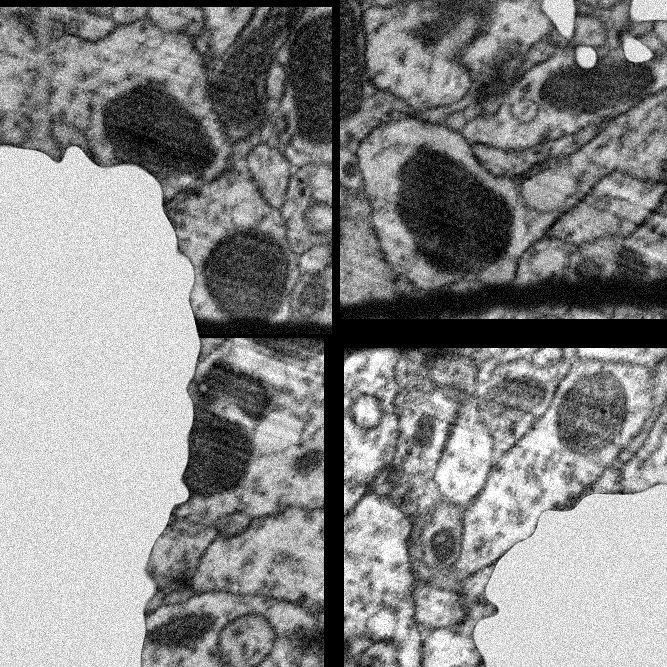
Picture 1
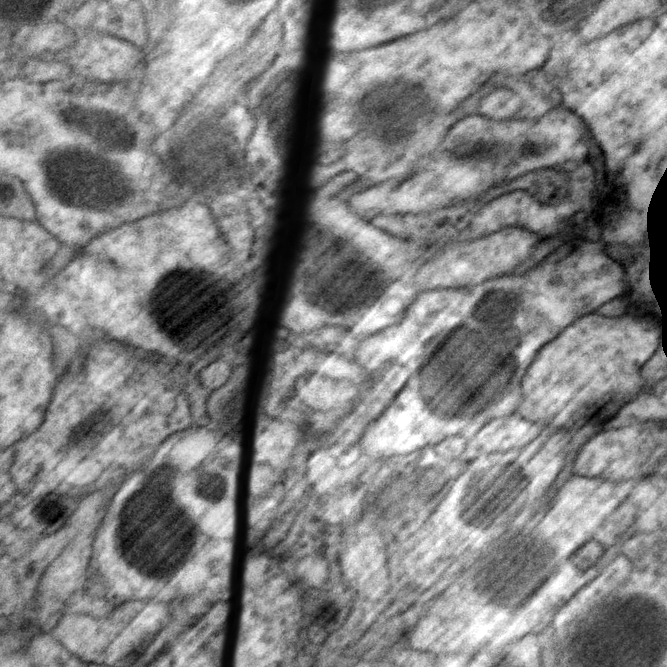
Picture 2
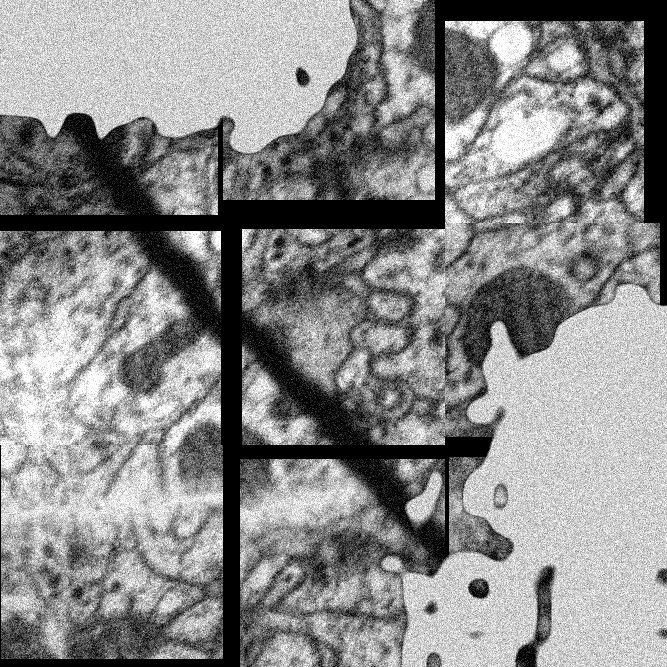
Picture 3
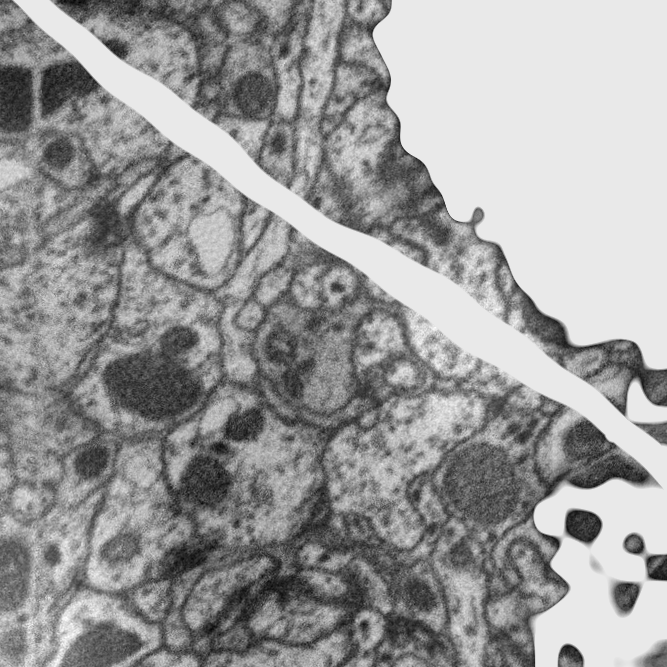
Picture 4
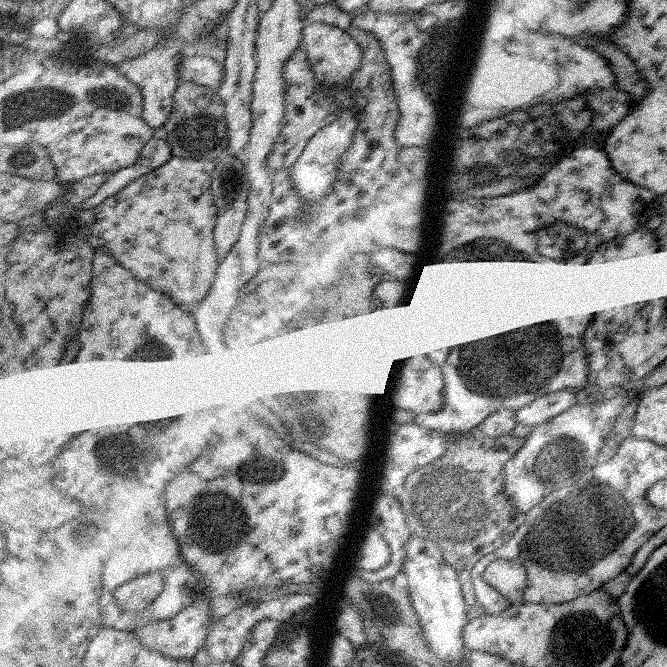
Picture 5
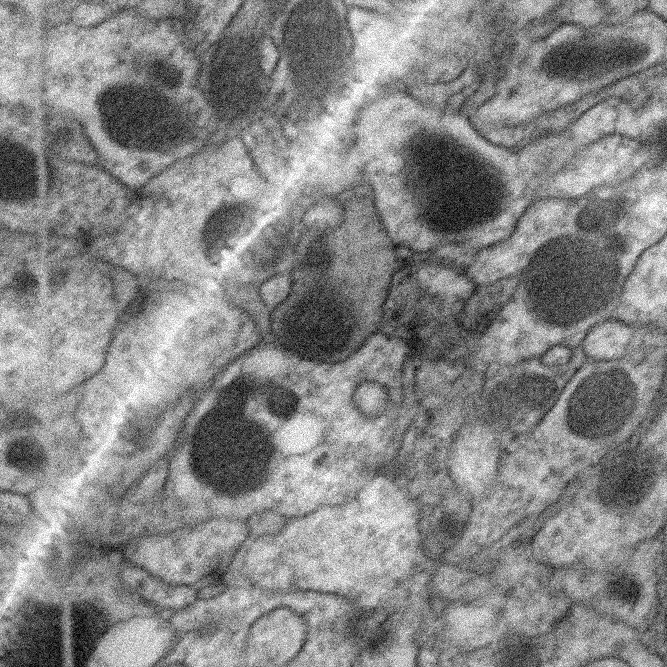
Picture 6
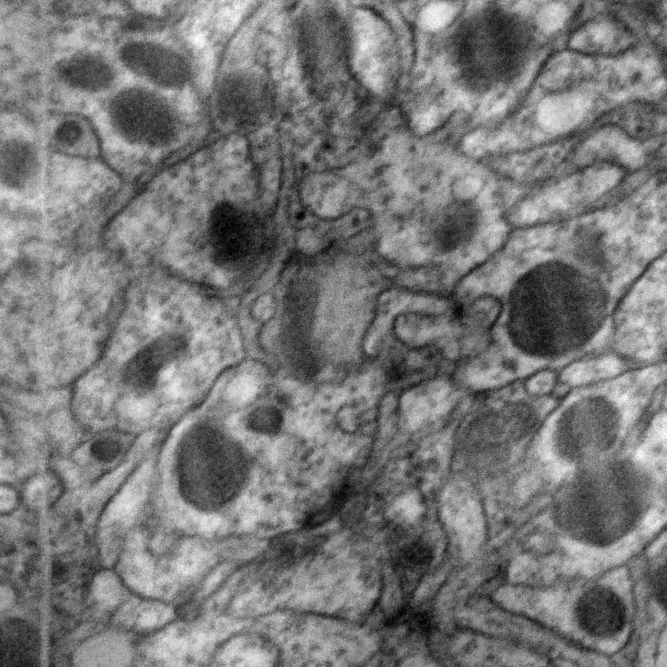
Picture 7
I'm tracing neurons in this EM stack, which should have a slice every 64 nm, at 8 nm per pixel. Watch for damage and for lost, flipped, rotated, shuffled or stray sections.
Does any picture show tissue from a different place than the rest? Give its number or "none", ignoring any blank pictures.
none

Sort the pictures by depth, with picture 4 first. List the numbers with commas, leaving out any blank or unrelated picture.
4, 5, 3, 7, 2, 6, 1

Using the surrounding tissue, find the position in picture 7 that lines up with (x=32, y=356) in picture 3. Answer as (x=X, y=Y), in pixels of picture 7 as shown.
(x=31, y=359)

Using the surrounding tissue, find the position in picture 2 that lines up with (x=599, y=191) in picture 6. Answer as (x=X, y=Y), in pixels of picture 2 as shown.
(x=497, y=282)

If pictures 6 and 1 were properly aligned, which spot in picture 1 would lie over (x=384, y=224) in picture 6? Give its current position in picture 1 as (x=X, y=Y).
(x=383, y=255)

